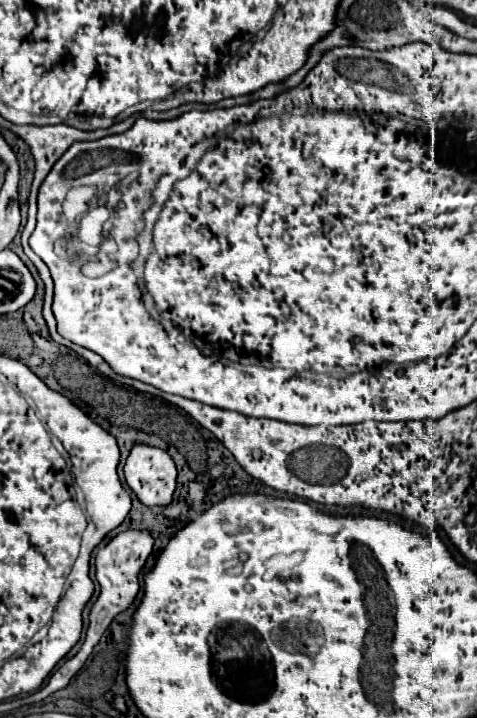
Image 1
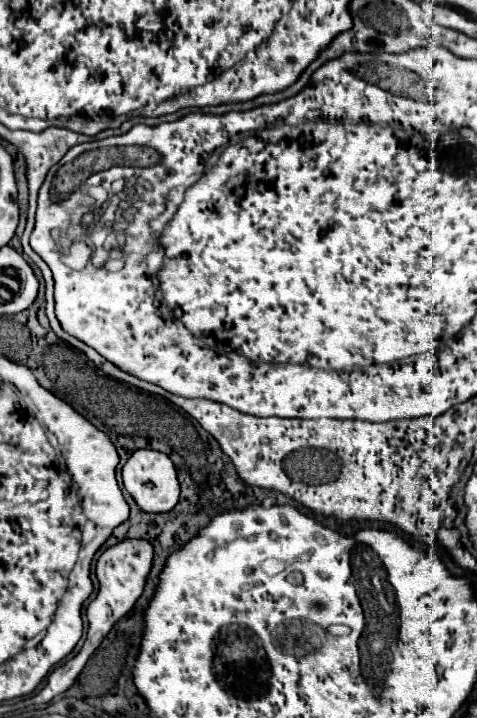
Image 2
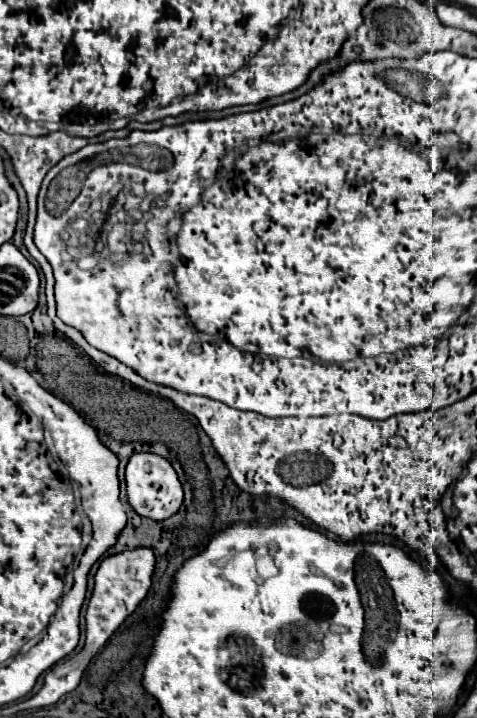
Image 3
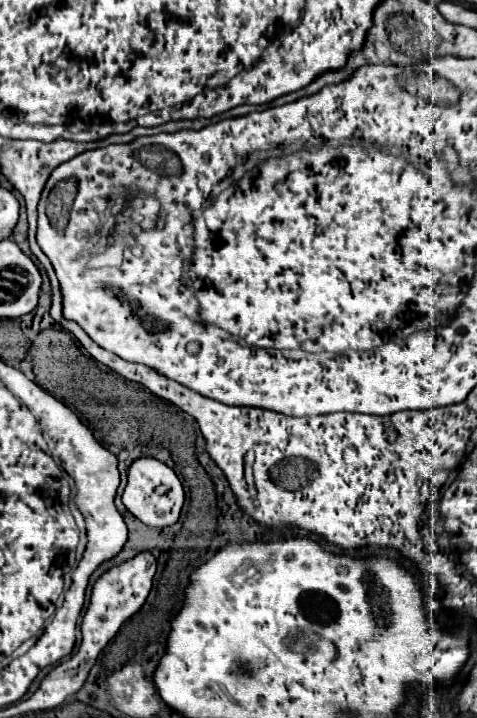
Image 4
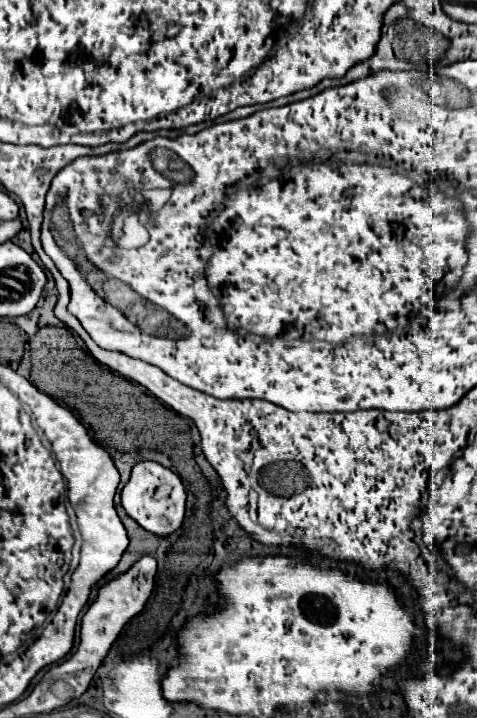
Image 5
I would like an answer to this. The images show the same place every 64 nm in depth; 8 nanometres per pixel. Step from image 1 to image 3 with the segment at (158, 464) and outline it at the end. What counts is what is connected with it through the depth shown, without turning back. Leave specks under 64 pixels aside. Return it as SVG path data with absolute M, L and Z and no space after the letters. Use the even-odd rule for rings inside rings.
M138 452L130 458L130 462L126 466L126 490L128 490L130 506L140 516L146 516L146 518L156 520L156 522L172 516L184 500L182 484L178 480L176 470L172 468L172 464L166 458L152 454L152 452Z

